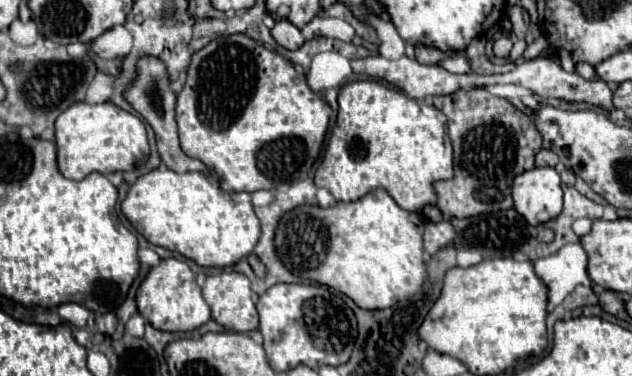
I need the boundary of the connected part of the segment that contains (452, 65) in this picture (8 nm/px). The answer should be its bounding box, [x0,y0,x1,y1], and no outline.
[439,52,469,74]

